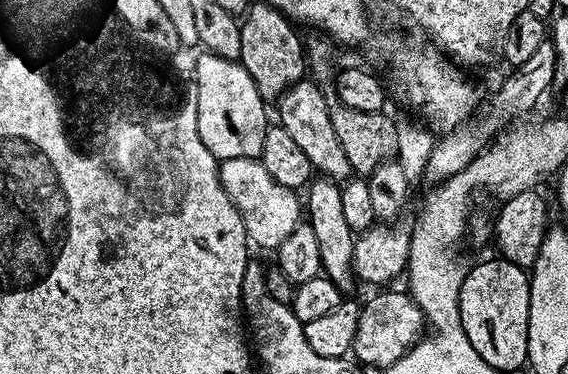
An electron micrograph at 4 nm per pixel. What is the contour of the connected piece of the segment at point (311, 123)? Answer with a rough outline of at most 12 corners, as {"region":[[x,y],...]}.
{"region":[[307,77],[277,101],[277,123],[320,176],[346,181],[349,157],[327,95]]}

